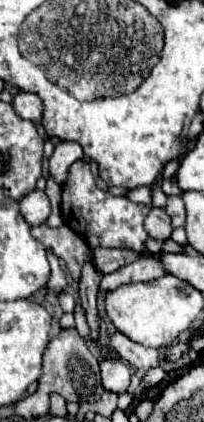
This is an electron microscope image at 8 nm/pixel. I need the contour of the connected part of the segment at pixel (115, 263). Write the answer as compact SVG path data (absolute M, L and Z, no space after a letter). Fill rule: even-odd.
M92 248L92 260L96 262L96 268L102 274L110 274L112 270L118 270L136 258L144 256L148 252L134 252L126 248Z

